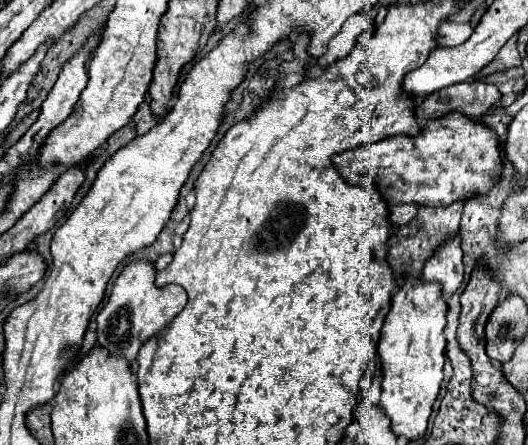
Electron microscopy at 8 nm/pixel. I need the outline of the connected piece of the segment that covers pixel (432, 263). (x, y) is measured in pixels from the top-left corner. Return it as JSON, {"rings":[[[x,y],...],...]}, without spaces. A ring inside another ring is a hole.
{"rings":[[[454,235],[446,243],[442,243],[432,253],[432,257],[424,263],[422,279],[442,283],[444,295],[450,297],[462,283],[462,275],[464,275],[464,267],[462,267],[460,237]]]}

